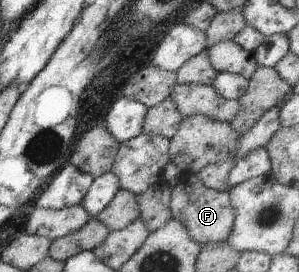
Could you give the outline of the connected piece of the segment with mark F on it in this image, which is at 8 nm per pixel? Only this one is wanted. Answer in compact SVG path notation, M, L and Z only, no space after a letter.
M192 175L172 188L171 212L173 219L184 226L190 239L200 246L228 241L235 222L229 194L226 191L208 189Z

